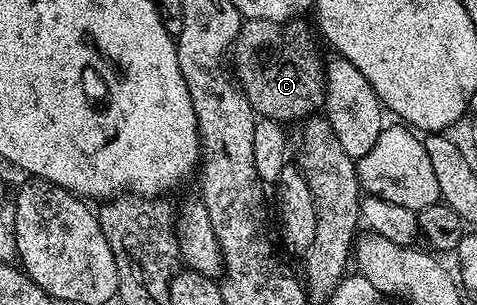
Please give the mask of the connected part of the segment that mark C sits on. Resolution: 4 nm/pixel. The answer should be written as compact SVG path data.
M250 18L241 25L230 51L230 66L240 91L261 119L299 123L323 107L326 58L320 55L321 43L309 26L300 18L287 22Z

